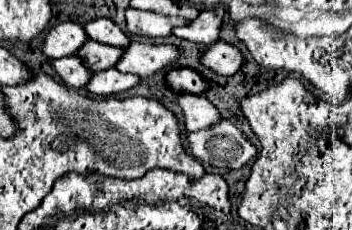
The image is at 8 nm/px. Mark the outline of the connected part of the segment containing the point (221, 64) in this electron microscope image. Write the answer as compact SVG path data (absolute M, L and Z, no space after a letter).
M217 40L213 46L209 46L201 54L199 62L203 66L207 66L209 70L213 70L215 74L219 74L219 76L233 76L241 68L243 56L233 44Z

